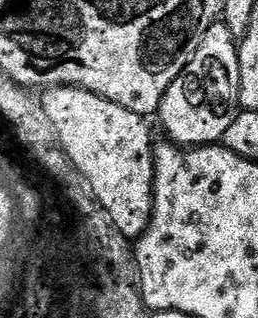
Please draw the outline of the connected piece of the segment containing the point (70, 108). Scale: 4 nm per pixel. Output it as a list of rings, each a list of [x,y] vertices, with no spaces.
[[[55,86],[45,91],[40,101],[68,160],[81,172],[94,199],[112,216],[112,224],[128,239],[141,238],[154,207],[155,143],[150,142],[149,121],[75,86]]]

